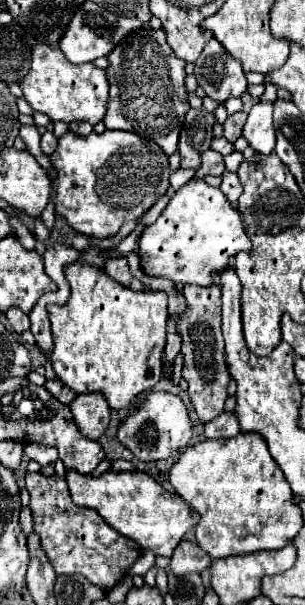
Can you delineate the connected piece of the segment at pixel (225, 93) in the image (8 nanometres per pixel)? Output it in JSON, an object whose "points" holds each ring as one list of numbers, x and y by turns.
{"points":[[211,38,203,48,193,74,205,94,215,102,225,102,247,90,247,80,239,62,231,60,227,50,215,38]]}

